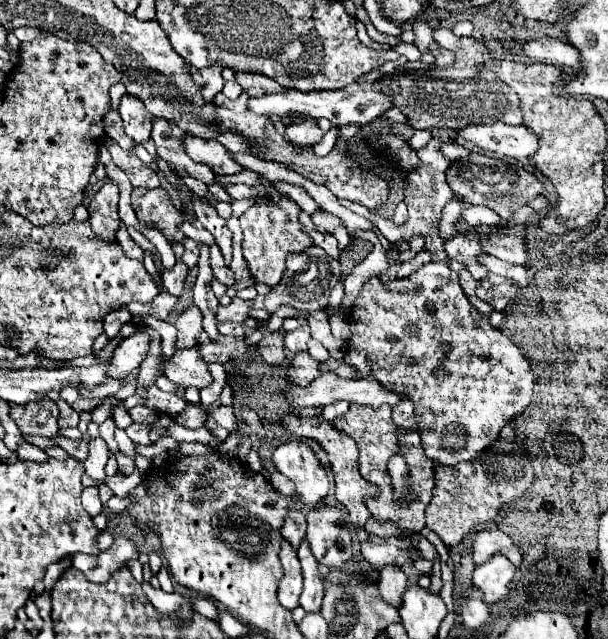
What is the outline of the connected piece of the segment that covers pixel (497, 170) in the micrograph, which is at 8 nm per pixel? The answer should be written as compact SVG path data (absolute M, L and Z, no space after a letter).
M470 153L466 159L452 163L446 171L446 181L454 197L470 205L484 205L498 213L502 221L508 221L518 207L526 205L530 199L542 193L542 183L524 167L508 163L504 157L488 157L482 153Z

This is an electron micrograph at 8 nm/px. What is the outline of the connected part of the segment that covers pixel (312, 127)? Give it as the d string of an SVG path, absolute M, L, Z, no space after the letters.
M294 117L292 125L286 127L286 131L284 131L284 137L290 143L298 145L316 145L322 139L322 135L324 135L322 129L310 117L306 117L306 119L296 119Z

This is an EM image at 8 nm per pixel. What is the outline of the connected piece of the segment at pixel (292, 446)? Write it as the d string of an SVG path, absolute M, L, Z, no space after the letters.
M288 441L274 451L276 469L296 483L296 497L306 505L320 503L330 489L324 467L312 449L300 441Z

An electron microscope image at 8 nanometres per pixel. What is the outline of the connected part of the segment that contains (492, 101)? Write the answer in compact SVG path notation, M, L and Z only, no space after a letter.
M434 29L434 41L442 49L454 51L454 63L450 67L430 65L430 69L416 69L406 77L396 77L396 87L392 91L392 105L406 115L406 123L410 123L412 129L464 129L466 125L494 121L522 125L518 95L514 95L506 83L498 81L492 71L480 69L480 65L490 59L490 53L482 41L472 37L456 39L450 29Z

